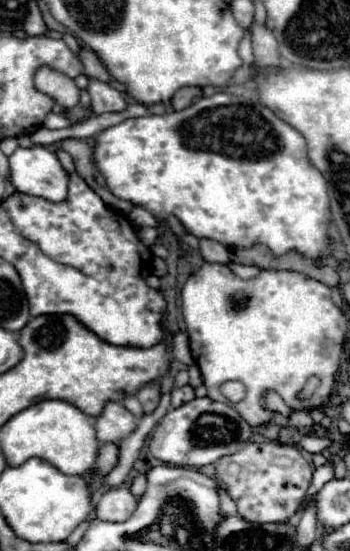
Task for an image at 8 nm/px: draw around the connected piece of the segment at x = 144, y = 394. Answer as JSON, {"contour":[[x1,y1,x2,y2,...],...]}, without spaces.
{"contour":[[157,383,145,385,143,389,139,389,139,391,137,391,137,399,141,401,141,405,143,405,145,413,151,413,151,411,157,407,159,397,161,397,161,395,159,395,159,385,157,385]]}

